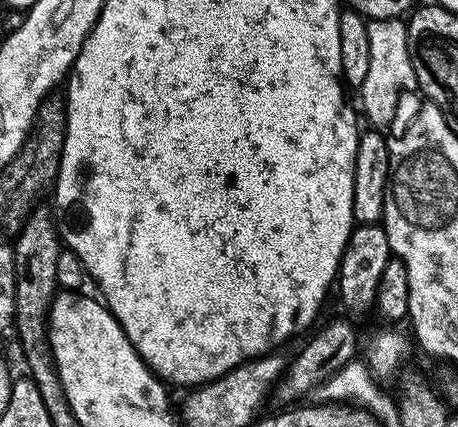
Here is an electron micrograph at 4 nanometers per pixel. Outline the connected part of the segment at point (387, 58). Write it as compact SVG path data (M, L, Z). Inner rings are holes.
M402 18L373 19L368 22L367 28L369 29L369 74L357 89L357 95L363 102L362 118L364 120L367 118L372 128L387 129L399 111L399 98L402 97L403 91L416 86L415 70L407 44L407 24Z

